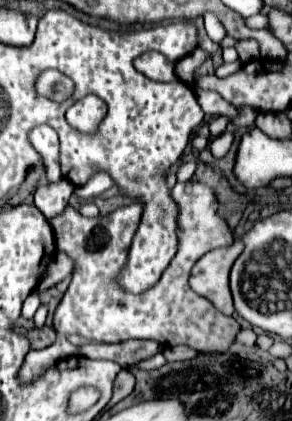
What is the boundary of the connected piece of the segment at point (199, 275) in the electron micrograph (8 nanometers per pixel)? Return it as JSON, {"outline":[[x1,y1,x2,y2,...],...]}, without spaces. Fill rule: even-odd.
{"outline":[[235,240,233,246,207,252,191,270,189,286,213,302,223,314,233,314,233,300,229,292,229,270,237,256,243,252,243,242]]}

